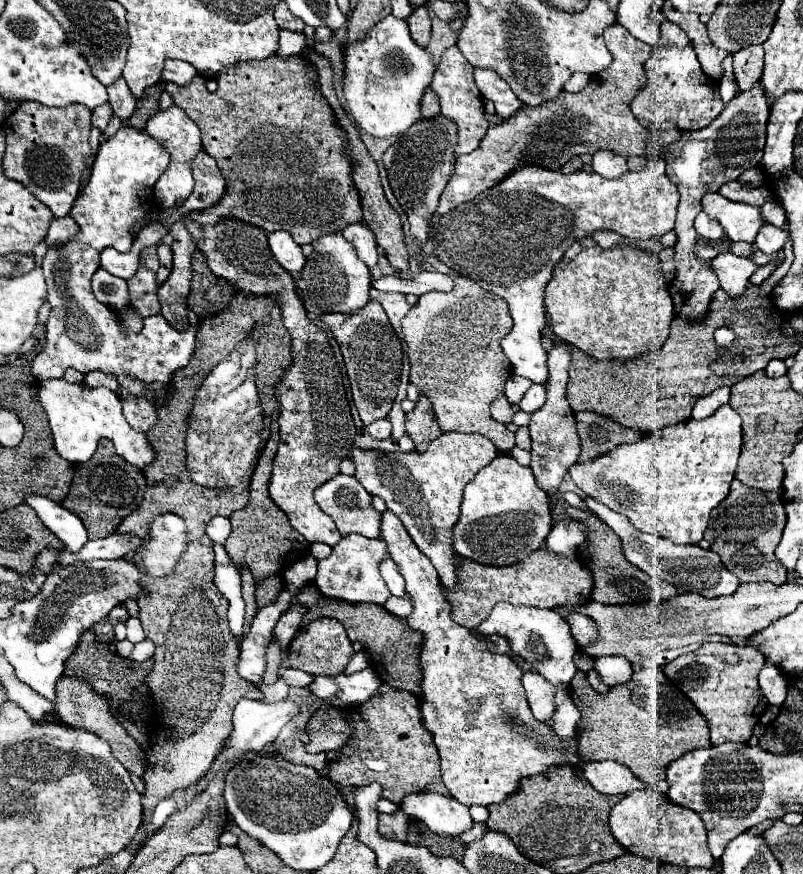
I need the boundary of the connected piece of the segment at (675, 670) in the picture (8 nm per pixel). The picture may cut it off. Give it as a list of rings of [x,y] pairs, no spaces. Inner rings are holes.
[[[703,643],[695,653],[681,655],[675,661],[667,663],[665,675],[689,697],[689,701],[705,717],[711,731],[711,745],[721,745],[725,741],[747,743],[751,729],[759,723],[757,709],[763,707],[763,695],[757,683],[763,665],[763,655],[759,655],[751,647],[737,647],[731,643]],[[731,651],[749,651],[749,655],[733,663]]]

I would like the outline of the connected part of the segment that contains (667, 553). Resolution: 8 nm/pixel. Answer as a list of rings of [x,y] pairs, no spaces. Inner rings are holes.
[[[591,497],[585,499],[585,505],[621,537],[623,553],[625,553],[627,561],[631,561],[635,567],[649,573],[651,577],[663,579],[663,581],[675,585],[679,589],[679,593],[693,591],[693,593],[699,593],[703,597],[719,597],[719,595],[731,595],[739,587],[737,577],[723,567],[719,555],[713,553],[711,549],[705,551],[699,545],[675,545],[675,543],[671,543],[667,539],[661,539],[657,535],[643,533],[643,531],[635,529],[625,515],[611,511],[609,507],[597,503]]]

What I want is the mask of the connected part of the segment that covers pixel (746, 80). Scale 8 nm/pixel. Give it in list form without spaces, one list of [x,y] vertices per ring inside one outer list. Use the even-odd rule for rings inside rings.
[[[751,45],[751,47],[741,49],[737,53],[741,53],[741,55],[733,55],[733,73],[735,73],[736,84],[740,85],[742,91],[745,91],[761,79],[763,47]]]

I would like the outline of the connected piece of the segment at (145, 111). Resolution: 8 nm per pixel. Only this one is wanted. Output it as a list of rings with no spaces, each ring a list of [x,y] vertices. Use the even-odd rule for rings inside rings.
[[[155,83],[153,87],[147,89],[147,93],[137,99],[137,109],[133,113],[133,117],[129,119],[129,125],[137,127],[137,129],[145,129],[145,123],[149,121],[149,117],[153,117],[159,109],[159,97],[163,93],[163,83]]]

